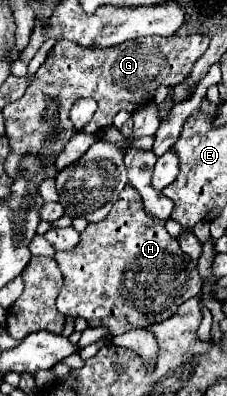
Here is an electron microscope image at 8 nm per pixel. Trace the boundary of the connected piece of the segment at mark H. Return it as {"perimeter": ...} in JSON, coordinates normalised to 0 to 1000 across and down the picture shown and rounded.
{"perimeter":[[[555,467],[529,503],[502,513],[485,543],[432,563],[388,563],[352,588],[352,614],[308,634],[247,634],[238,644],[273,694],[282,725],[256,745],[256,785],[308,801],[370,801],[396,826],[458,826],[485,846],[537,846],[590,826],[652,826],[767,795],[767,785],[837,750],[863,750],[890,730],[890,710],[846,659],[784,619],[784,604],[749,598],[722,563],[678,563],[634,533],[634,513],[590,472]]]}

